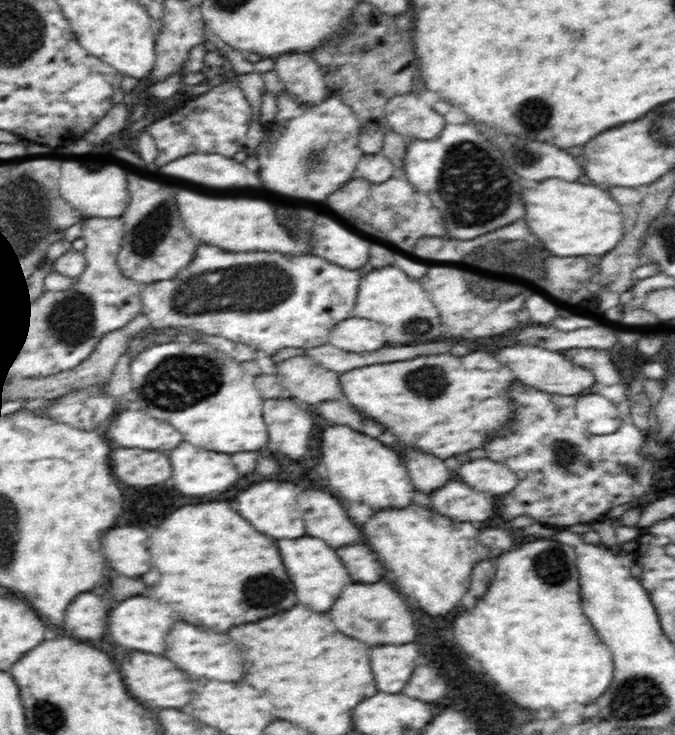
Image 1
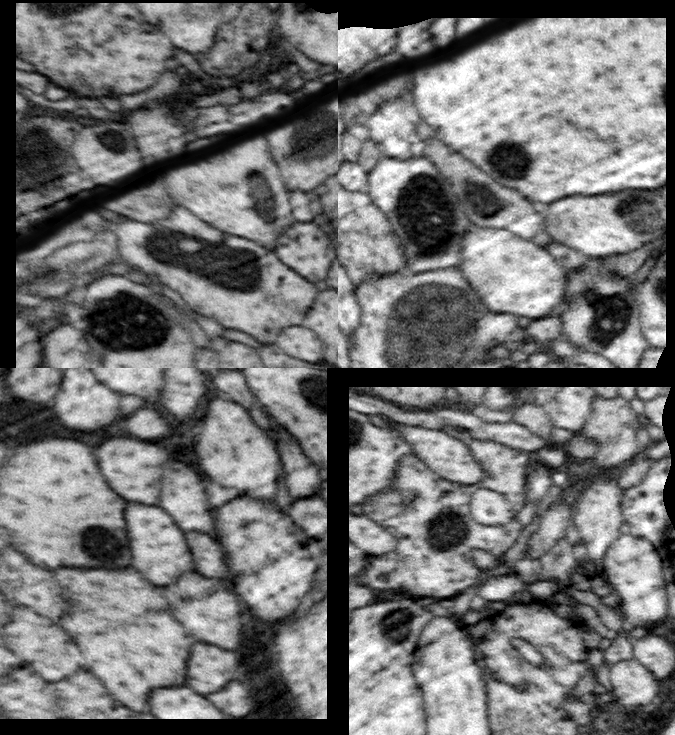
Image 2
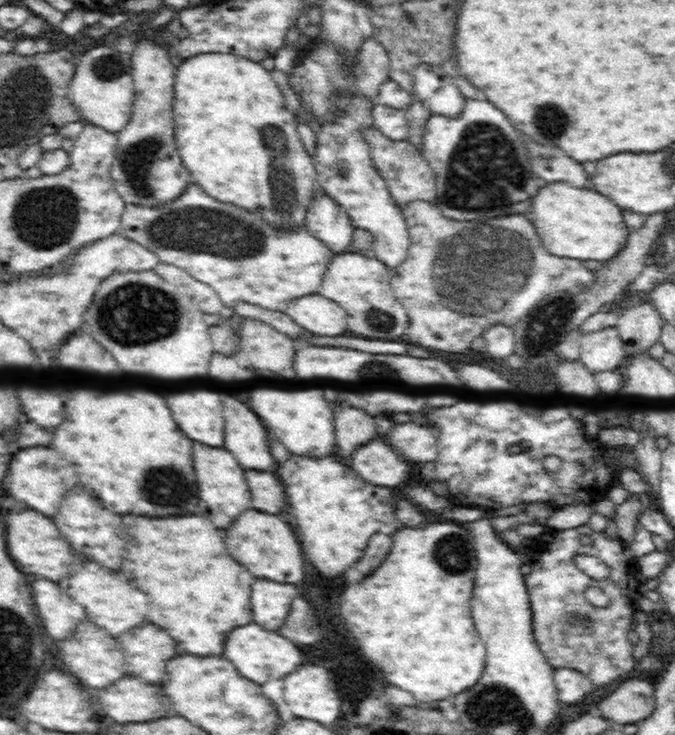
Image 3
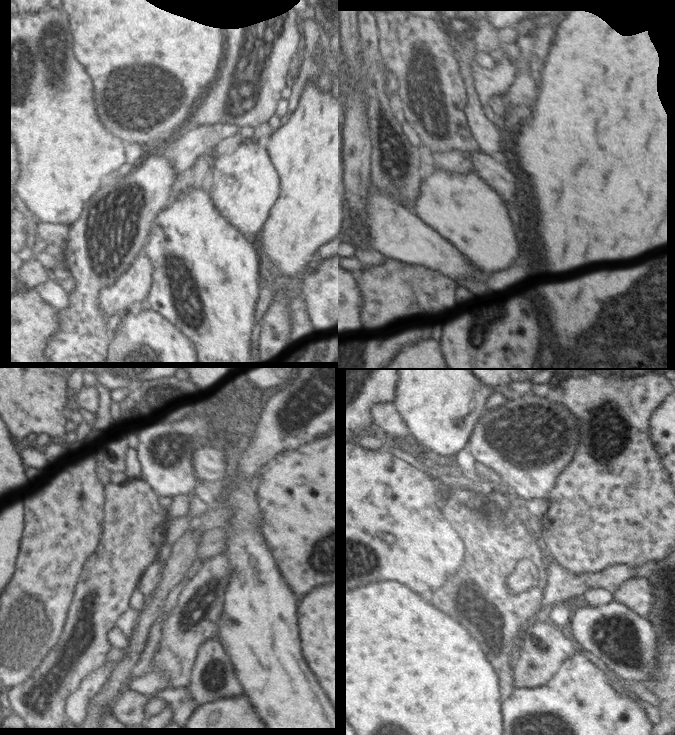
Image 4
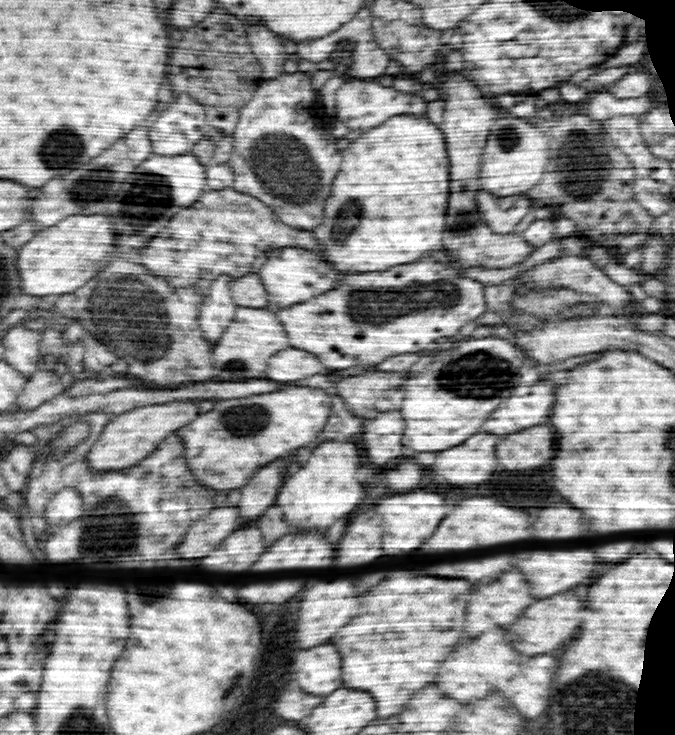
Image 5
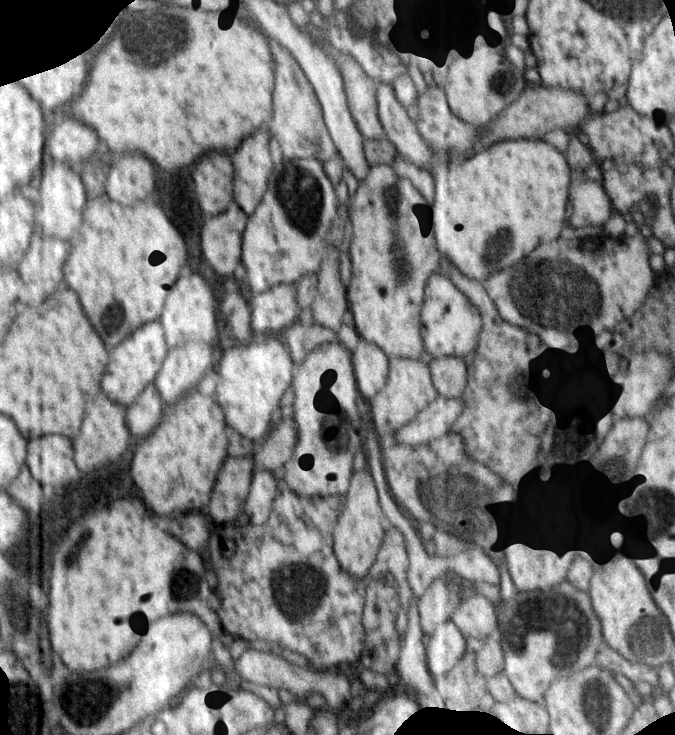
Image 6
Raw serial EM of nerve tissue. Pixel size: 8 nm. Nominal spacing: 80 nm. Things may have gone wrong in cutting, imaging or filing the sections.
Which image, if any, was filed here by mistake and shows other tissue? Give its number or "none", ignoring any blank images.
4

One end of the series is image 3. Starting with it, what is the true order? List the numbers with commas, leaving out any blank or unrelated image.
3, 1, 2, 5, 6

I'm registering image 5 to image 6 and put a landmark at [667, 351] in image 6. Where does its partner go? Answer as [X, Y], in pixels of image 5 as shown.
[200, 83]

